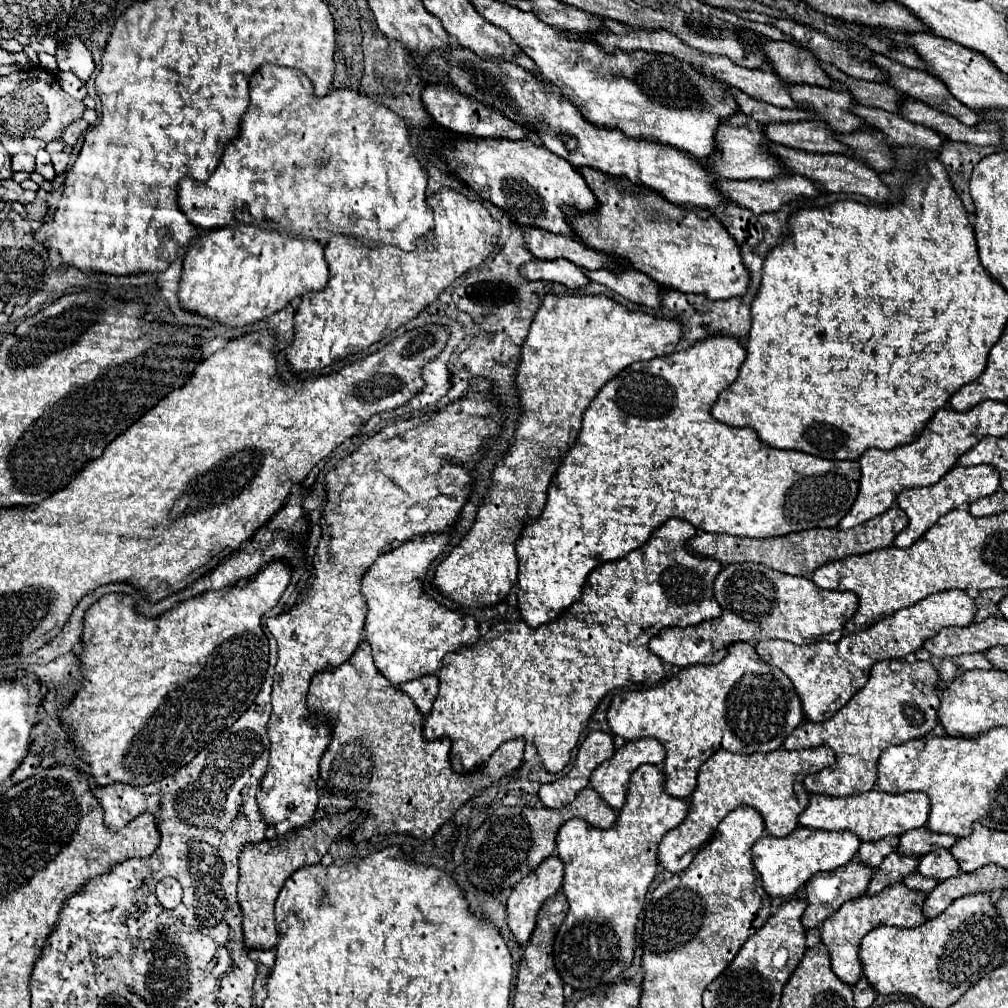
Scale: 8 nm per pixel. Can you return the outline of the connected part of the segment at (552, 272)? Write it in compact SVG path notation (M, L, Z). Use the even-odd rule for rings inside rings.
M534 259L520 267L520 273L530 281L554 281L566 285L568 289L584 289L590 281L578 265L570 261L556 259L556 261L540 261Z

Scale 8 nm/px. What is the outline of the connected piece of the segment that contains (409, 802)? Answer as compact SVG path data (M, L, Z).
M360 643L356 653L344 661L334 671L324 671L314 675L310 693L308 693L308 709L316 715L326 717L330 721L332 729L332 743L328 745L324 759L320 763L320 775L328 783L326 791L336 795L338 799L352 799L362 811L366 811L366 831L352 833L352 835L338 835L336 841L330 845L332 857L364 857L372 851L380 849L378 835L370 833L402 833L402 835L390 835L388 843L400 845L402 841L416 837L416 839L430 839L442 825L454 815L454 809L462 807L468 799L472 799L480 789L500 781L502 777L514 773L522 765L522 753L524 753L524 741L512 739L504 745L500 745L490 761L482 765L480 769L460 775L454 773L450 767L450 741L448 739L436 739L436 741L424 741L422 739L422 715L408 699L406 693L402 693L398 687L388 685L384 677L380 677L380 671L376 669L372 661L370 647L366 643Z

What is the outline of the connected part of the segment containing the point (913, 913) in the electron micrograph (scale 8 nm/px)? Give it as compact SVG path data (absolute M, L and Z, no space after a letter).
M904 883L890 885L888 889L882 889L878 895L862 895L854 901L848 901L842 905L832 917L828 917L822 925L822 943L828 947L830 961L832 961L832 971L838 975L840 981L846 985L856 985L856 981L862 977L862 965L858 959L858 949L860 941L866 933L880 925L892 925L892 927L920 927L926 923L926 917L922 915L922 903L926 895L920 891L910 891Z

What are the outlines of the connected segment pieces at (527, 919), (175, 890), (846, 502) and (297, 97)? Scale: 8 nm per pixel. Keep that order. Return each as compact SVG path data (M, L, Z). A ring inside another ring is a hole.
M548 857L544 859L536 869L534 873L530 873L528 877L524 877L524 881L520 881L520 885L516 885L508 897L508 903L506 903L506 921L508 921L508 927L510 927L510 933L512 937L516 939L518 945L526 945L532 931L534 931L534 923L536 923L536 915L540 911L540 907L544 905L544 901L548 897L554 897L560 887L562 887L562 875L564 875L564 867L562 867L562 861L558 857Z
M164 878L156 885L156 896L166 909L172 909L172 907L176 907L180 903L182 887L176 879Z
M708 337L704 341L694 343L688 349L676 351L672 355L656 357L650 361L638 361L626 367L620 375L616 375L612 381L608 381L600 391L598 397L592 399L590 407L584 411L582 419L582 429L578 433L576 443L570 447L562 463L558 465L558 473L552 477L548 495L546 495L546 509L542 509L540 517L528 519L522 527L522 533L516 539L516 555L518 555L518 609L520 617L528 627L540 627L544 623L550 623L566 611L572 603L576 603L582 595L586 577L592 569L598 565L620 559L626 553L634 551L636 547L642 547L650 533L660 527L660 523L668 521L670 517L678 517L684 521L690 521L696 529L710 531L710 533L728 533L728 535L740 535L740 537L780 537L796 531L806 531L806 529L816 529L816 527L836 527L840 519L850 511L856 495L858 495L858 479L860 479L860 465L858 461L826 461L814 455L804 455L800 451L778 451L772 447L766 447L764 443L758 441L758 435L754 429L738 429L738 427L728 427L720 421L716 421L710 415L710 407L714 405L718 393L732 385L738 377L738 369L746 357L744 347L732 339L732 337Z
M264 63L250 79L250 105L240 121L238 137L226 143L224 155L216 171L208 177L208 181L196 181L192 177L184 177L178 183L178 207L190 219L190 223L202 229L206 229L206 221L228 221L228 225L242 221L242 223L250 223L250 225L264 227L264 229L284 229L284 231L306 235L306 237L312 235L322 245L328 243L332 233L348 233L348 235L362 239L364 245L372 245L372 247L374 245L398 245L404 251L412 251L416 247L414 245L416 237L428 233L434 227L432 207L426 203L426 183L428 183L428 173L412 151L408 121L400 121L398 113L392 113L392 109L388 109L386 105L380 105L378 101L372 101L368 95L356 89L334 89L324 97L316 97L312 81L304 73L300 73L300 69Z

